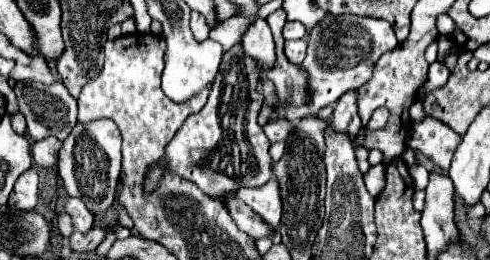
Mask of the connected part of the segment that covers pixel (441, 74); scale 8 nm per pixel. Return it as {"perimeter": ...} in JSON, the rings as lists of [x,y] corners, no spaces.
{"perimeter":[[[433,62],[431,66],[429,66],[429,74],[427,74],[427,80],[425,80],[425,84],[423,84],[423,92],[421,92],[421,98],[425,98],[431,90],[437,90],[439,86],[443,86],[445,82],[447,82],[447,78],[449,78],[449,68],[443,64],[443,62]]]}

